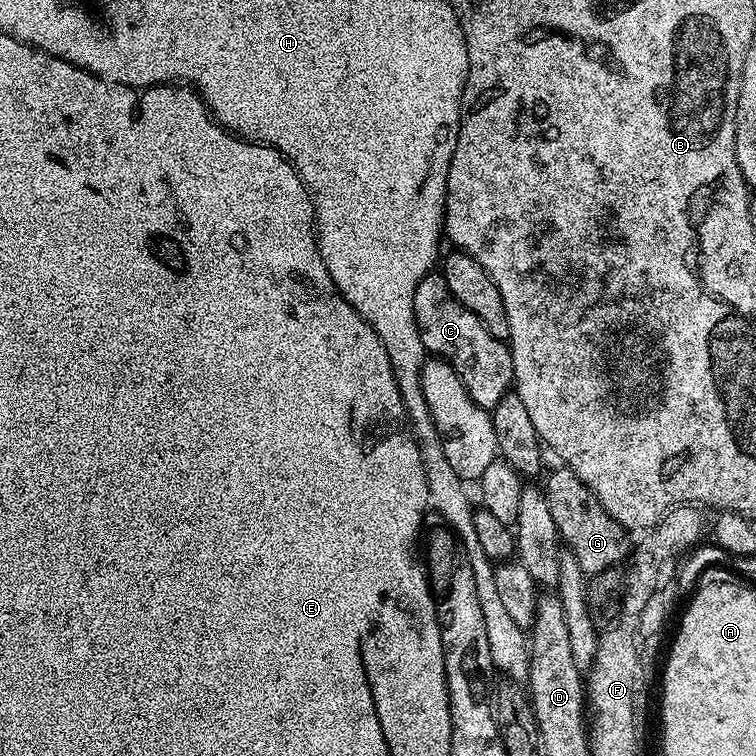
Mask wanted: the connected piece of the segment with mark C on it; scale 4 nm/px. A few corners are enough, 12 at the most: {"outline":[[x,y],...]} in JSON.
{"outline":[[443,275],[412,291],[425,353],[447,360],[480,408],[513,387],[512,350]]}

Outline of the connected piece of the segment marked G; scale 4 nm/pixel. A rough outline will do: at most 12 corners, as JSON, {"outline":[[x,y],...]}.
{"outline":[[567,466],[542,487],[584,572],[630,552],[618,520]]}

